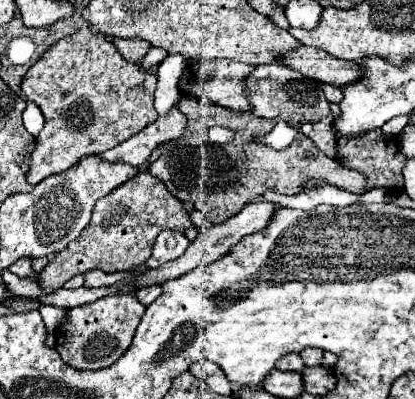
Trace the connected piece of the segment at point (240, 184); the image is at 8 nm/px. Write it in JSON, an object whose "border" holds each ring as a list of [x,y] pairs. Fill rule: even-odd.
{"border":[[[185,94],[177,108],[187,116],[187,134],[181,140],[167,142],[163,154],[149,166],[149,172],[155,178],[163,180],[167,190],[171,190],[175,198],[191,208],[195,206],[211,224],[227,222],[237,212],[241,212],[247,202],[263,196],[263,192],[267,190],[283,195],[297,194],[303,190],[305,178],[323,178],[333,186],[347,188],[351,192],[365,192],[365,176],[355,170],[343,168],[335,158],[319,152],[301,130],[297,130],[291,146],[283,150],[273,150],[271,146],[253,140],[267,136],[279,122],[279,118],[267,120],[255,116],[253,112],[233,112],[229,108],[203,102],[193,94]],[[211,126],[233,130],[233,142],[221,146],[211,144],[207,136]],[[241,150],[247,154],[247,162],[241,160]],[[307,154],[311,154],[313,158],[307,158]]]}

